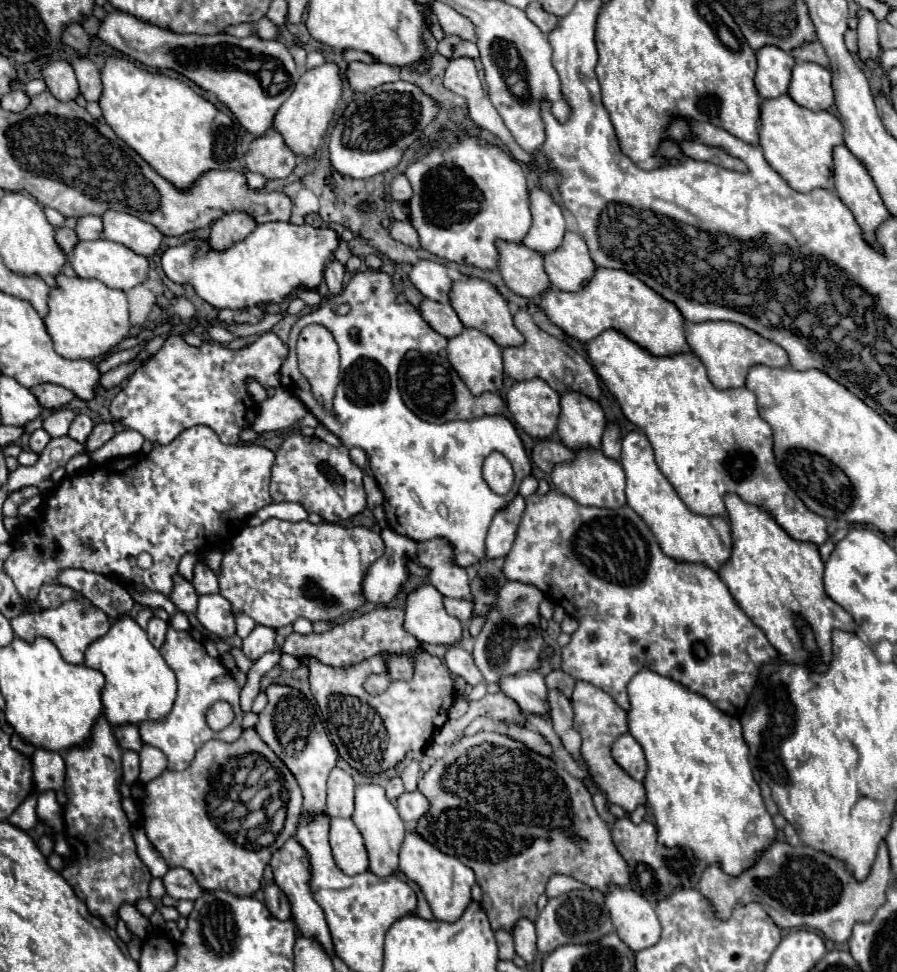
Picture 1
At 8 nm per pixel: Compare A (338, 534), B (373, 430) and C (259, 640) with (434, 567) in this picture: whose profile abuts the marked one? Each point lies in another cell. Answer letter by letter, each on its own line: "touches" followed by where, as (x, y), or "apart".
A: apart
B: touches (451, 547)
C: apart

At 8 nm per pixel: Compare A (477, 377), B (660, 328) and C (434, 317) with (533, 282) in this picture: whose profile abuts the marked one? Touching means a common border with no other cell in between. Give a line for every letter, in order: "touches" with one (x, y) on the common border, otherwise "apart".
A: apart
B: touches (543, 291)
C: apart

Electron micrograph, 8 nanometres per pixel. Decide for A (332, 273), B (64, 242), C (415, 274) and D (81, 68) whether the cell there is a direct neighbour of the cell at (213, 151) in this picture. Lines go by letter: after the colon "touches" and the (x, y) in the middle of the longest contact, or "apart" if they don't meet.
A: apart
B: apart
C: apart
D: touches (100, 85)

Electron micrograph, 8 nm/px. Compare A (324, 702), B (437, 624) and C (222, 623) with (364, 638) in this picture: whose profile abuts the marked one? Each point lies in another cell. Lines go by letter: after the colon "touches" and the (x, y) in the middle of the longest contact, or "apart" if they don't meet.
A: touches (374, 673)
B: touches (407, 630)
C: apart

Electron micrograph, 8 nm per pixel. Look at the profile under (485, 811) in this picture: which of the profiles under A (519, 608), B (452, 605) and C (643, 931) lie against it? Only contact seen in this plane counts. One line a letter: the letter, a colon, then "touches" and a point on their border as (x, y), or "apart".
A: apart
B: apart
C: touches (616, 884)

